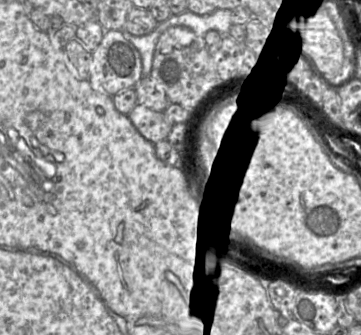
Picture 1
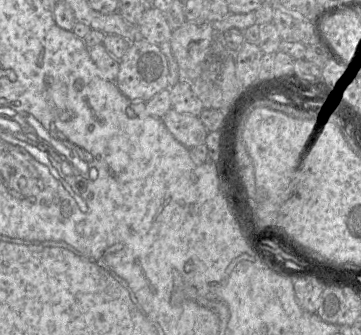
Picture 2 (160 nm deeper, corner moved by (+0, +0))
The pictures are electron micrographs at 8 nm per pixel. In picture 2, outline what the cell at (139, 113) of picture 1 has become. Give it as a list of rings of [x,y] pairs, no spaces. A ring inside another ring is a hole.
[[[172,108],[161,119],[174,138],[185,147],[205,143],[208,131],[198,116],[179,113]]]

